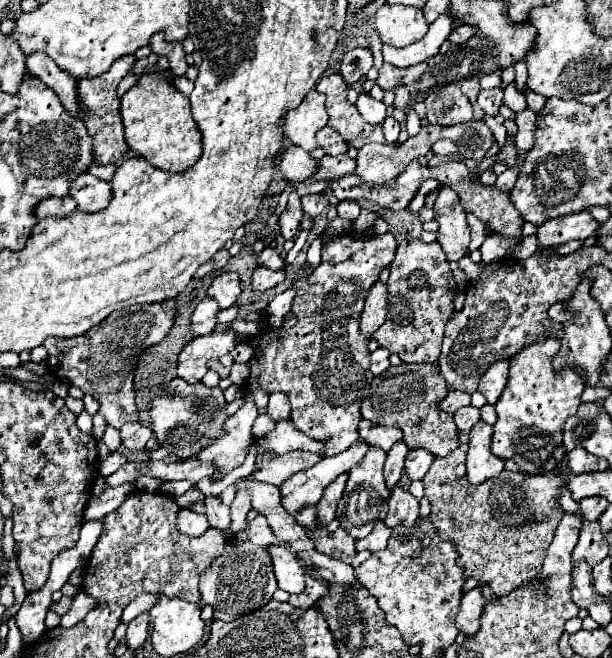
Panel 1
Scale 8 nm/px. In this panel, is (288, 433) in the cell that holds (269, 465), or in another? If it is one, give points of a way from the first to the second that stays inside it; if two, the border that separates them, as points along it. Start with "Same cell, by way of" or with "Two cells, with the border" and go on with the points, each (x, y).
Two cells, with the border (258, 457), (262, 457), (266, 454), (272, 456), (281, 456), (287, 454), (288, 452), (293, 452), (296, 450), (313, 452), (316, 454), (323, 454)

